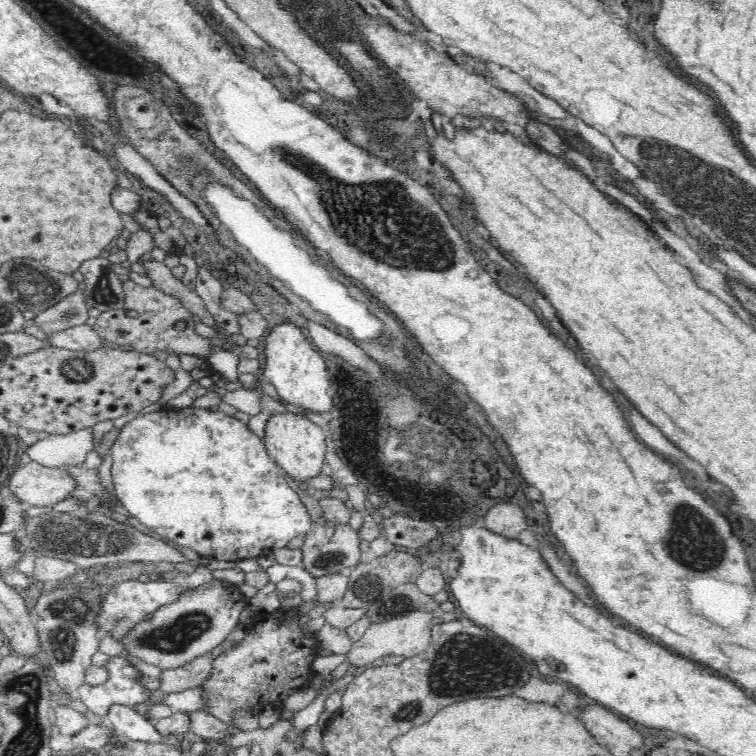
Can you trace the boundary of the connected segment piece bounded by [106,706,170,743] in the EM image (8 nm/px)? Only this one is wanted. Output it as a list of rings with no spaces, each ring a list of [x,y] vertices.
[[[115,706],[110,709],[106,719],[111,721],[125,738],[148,743],[170,742],[170,738],[163,735],[164,731],[155,728],[155,723],[146,719],[142,711],[124,706]]]

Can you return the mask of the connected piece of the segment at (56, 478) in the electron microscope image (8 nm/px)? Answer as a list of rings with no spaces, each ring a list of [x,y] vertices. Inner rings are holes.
[[[23,459],[9,476],[9,484],[31,508],[52,506],[70,497],[79,487],[76,477],[66,469],[55,465],[42,465],[34,460]]]

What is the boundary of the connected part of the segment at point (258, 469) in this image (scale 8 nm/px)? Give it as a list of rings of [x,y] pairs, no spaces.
[[[165,407],[153,413],[139,415],[121,428],[116,441],[109,449],[109,454],[112,456],[112,464],[110,464],[112,476],[110,478],[112,478],[116,498],[122,502],[124,510],[130,516],[133,516],[132,520],[150,534],[166,541],[172,540],[174,544],[191,548],[203,557],[236,562],[245,558],[257,558],[258,556],[272,554],[274,548],[284,548],[293,538],[307,536],[310,533],[310,528],[312,528],[312,516],[310,516],[310,512],[306,509],[306,505],[300,496],[284,480],[283,474],[280,473],[274,458],[267,453],[261,438],[248,431],[244,423],[222,411],[206,412],[204,410],[200,414],[196,412],[194,420],[196,420],[196,428],[200,428],[200,432],[204,436],[220,436],[220,438],[186,438],[186,408],[172,409]]]

